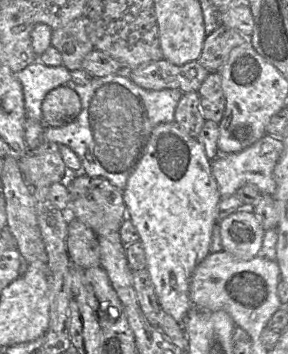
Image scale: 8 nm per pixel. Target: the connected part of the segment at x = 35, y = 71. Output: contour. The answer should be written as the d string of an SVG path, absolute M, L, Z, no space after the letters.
M36 60L16 73L22 85L26 117L43 122L42 103L46 95L71 81L70 71L63 65L51 67Z

